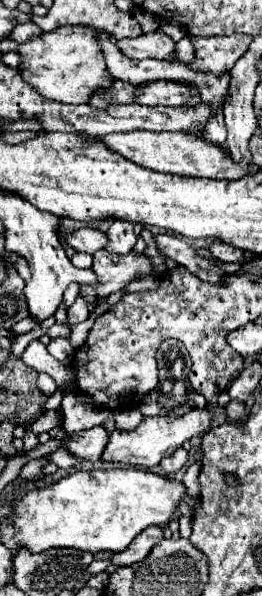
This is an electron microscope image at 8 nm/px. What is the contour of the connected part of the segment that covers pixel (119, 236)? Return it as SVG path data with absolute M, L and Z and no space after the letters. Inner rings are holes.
M113 220L111 222L111 228L107 230L107 246L105 250L111 252L111 254L129 254L137 242L137 236L133 232L133 224L131 222L119 222L119 220Z

